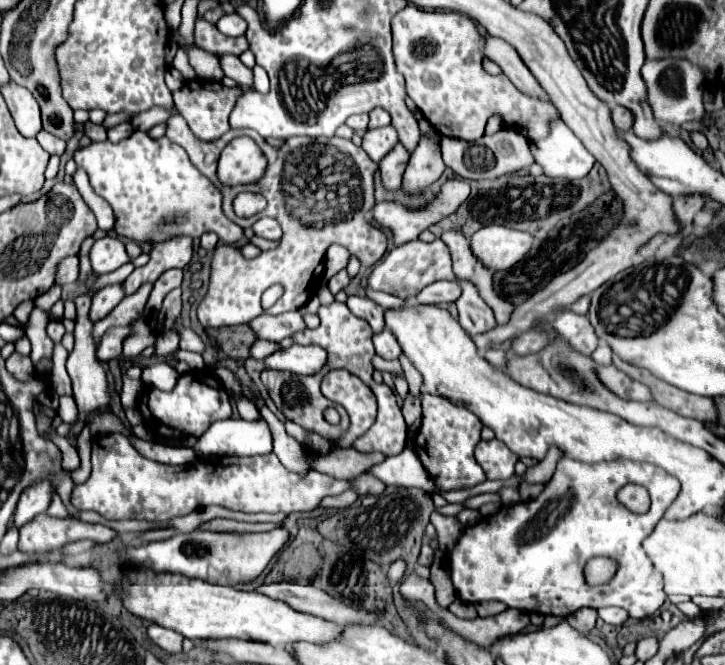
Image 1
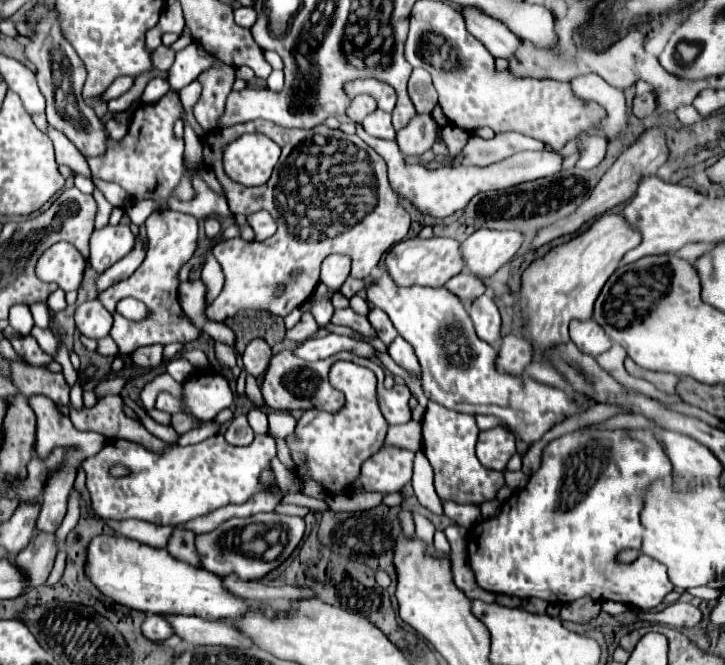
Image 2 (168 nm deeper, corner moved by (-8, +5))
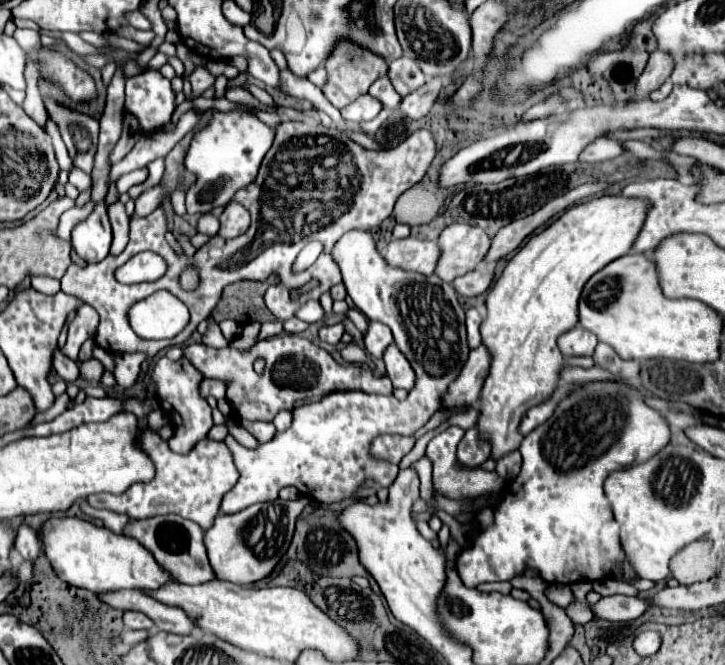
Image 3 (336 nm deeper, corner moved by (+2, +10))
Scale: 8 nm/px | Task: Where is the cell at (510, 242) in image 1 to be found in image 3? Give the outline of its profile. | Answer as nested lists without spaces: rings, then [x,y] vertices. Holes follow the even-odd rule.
[[[464,223],[446,227],[438,239],[442,259],[438,261],[436,275],[442,281],[450,283],[454,277],[474,271],[476,265],[484,261],[490,243],[492,237],[482,227],[472,227]]]

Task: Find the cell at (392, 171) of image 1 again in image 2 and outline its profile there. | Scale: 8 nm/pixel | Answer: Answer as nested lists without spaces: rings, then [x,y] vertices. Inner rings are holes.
[[[416,114],[412,122],[398,132],[396,142],[406,156],[422,156],[428,148],[432,148],[436,140],[436,128],[438,124],[432,114]]]

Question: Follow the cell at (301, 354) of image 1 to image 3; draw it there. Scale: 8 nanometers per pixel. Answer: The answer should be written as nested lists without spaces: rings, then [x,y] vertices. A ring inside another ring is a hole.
[[[336,323],[336,325],[330,325],[330,327],[322,327],[318,337],[320,337],[322,341],[330,343],[330,345],[338,345],[340,339],[342,339],[342,333],[344,333],[344,327],[342,327],[340,323]]]

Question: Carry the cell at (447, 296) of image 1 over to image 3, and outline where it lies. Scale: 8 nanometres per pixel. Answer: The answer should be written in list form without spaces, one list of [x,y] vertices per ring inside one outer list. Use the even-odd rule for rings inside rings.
[[[478,269],[462,275],[462,277],[456,277],[452,281],[452,287],[456,289],[458,295],[464,295],[464,297],[476,297],[476,295],[482,295],[486,293],[486,289],[490,287],[492,283],[492,275],[486,275]]]

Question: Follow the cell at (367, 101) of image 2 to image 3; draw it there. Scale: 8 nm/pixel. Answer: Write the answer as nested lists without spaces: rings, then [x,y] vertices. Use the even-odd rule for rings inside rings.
[[[338,45],[338,49],[334,49],[330,61],[326,61],[324,67],[328,71],[328,81],[322,91],[336,109],[344,109],[360,95],[366,95],[370,85],[388,71],[388,63],[382,61],[382,57],[374,57],[374,53],[364,53],[364,49],[358,49],[356,45]]]

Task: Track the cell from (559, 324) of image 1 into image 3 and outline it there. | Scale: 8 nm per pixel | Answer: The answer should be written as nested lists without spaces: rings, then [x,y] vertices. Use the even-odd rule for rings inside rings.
[[[580,325],[570,329],[568,333],[560,335],[558,347],[564,357],[574,357],[574,355],[592,355],[598,345],[598,337],[594,333],[588,333]]]

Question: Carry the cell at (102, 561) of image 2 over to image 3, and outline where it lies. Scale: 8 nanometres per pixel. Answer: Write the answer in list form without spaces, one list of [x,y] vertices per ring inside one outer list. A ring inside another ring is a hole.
[[[50,519],[42,527],[44,551],[58,573],[70,585],[88,589],[96,595],[104,595],[120,589],[156,591],[170,581],[176,581],[156,559],[142,547],[136,539],[126,535],[116,535],[106,527],[82,521],[82,519]]]

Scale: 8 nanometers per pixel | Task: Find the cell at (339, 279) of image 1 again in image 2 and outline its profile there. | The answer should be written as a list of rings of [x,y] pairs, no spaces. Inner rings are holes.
[[[348,278],[346,282],[344,282],[344,286],[342,286],[342,294],[346,296],[346,298],[352,298],[356,292],[360,292],[360,290],[364,290],[364,282],[362,280],[354,280],[354,278]]]

